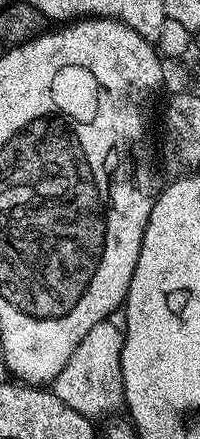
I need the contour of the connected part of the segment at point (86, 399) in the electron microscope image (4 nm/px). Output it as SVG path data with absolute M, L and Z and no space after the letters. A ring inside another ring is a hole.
M112 322L93 326L69 358L61 374L53 382L53 391L65 406L77 410L82 416L107 416L125 404L123 353L125 332Z

